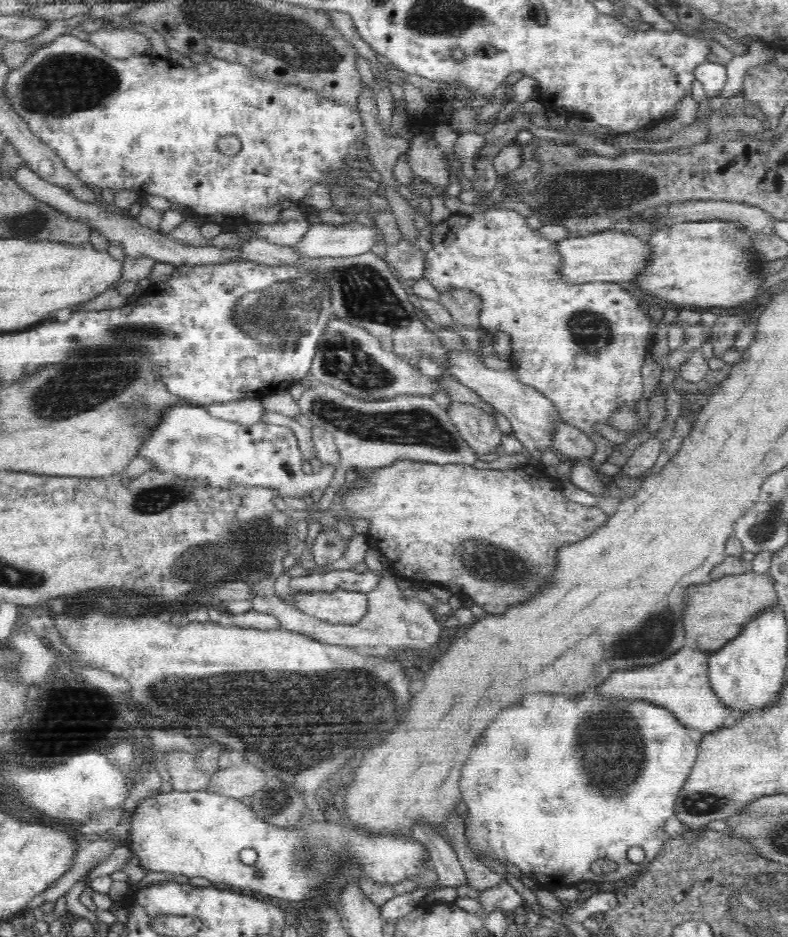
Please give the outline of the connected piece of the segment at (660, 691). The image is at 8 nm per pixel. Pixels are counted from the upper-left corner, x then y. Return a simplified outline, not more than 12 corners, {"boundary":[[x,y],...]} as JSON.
{"boundary":[[690,644],[654,667],[616,672],[605,696],[646,700],[707,734],[730,716]]}

